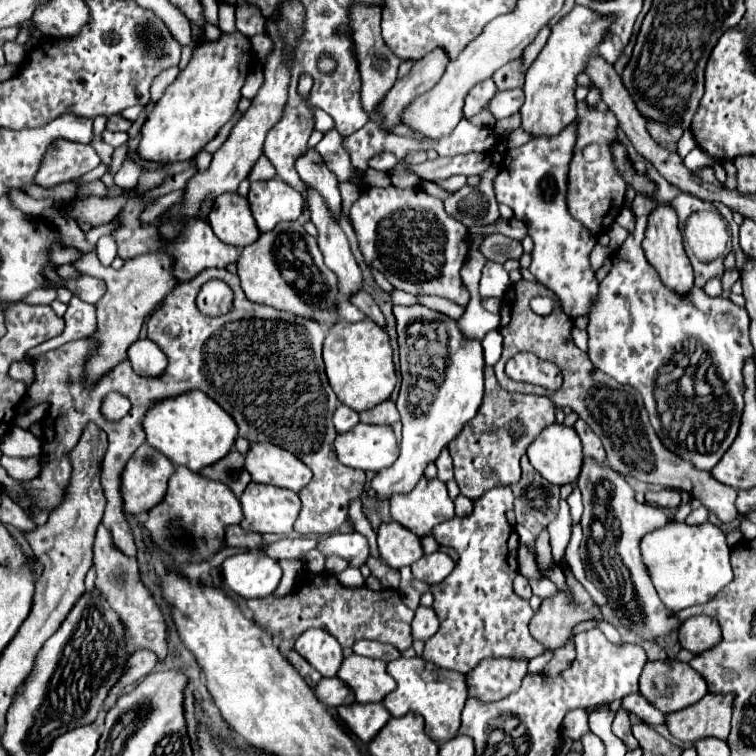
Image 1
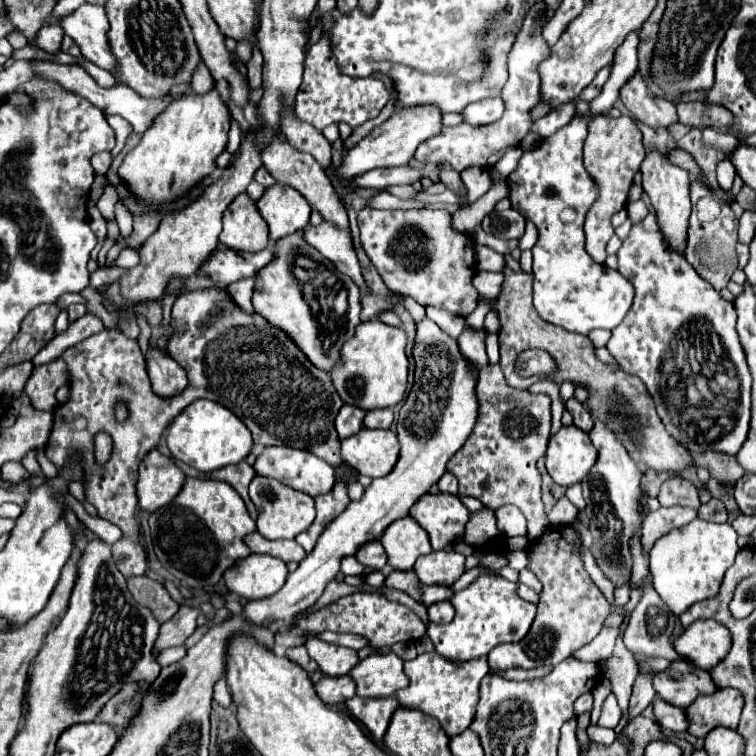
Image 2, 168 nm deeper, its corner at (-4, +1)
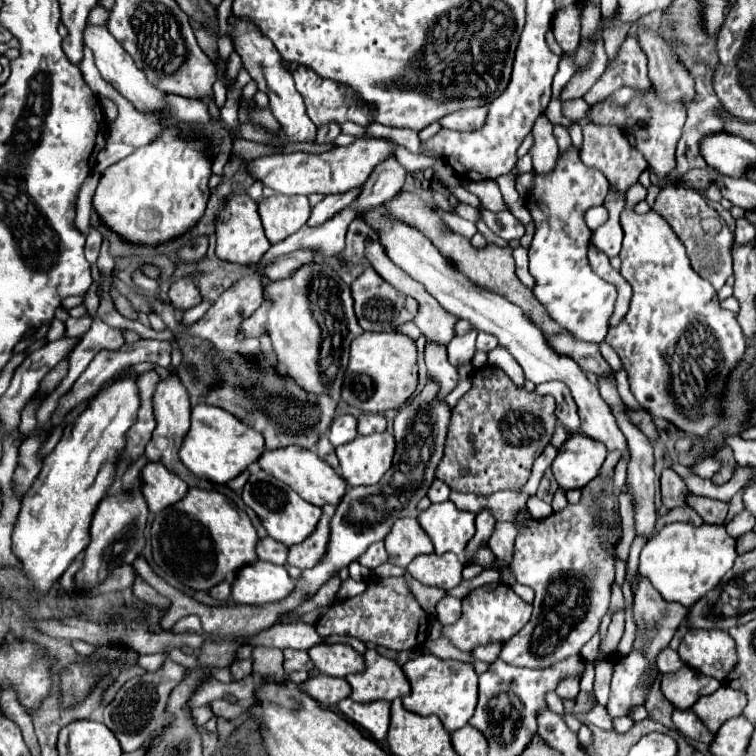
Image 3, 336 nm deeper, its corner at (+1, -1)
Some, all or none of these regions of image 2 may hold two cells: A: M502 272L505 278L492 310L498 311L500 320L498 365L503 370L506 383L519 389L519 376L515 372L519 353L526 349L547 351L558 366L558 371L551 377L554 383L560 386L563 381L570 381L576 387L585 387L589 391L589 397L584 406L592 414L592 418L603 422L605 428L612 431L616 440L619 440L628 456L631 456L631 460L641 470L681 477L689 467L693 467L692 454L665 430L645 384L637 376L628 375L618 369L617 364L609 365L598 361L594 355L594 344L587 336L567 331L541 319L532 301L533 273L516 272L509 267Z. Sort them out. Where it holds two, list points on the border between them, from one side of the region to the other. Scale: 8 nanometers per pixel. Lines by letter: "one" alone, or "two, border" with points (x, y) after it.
A: one

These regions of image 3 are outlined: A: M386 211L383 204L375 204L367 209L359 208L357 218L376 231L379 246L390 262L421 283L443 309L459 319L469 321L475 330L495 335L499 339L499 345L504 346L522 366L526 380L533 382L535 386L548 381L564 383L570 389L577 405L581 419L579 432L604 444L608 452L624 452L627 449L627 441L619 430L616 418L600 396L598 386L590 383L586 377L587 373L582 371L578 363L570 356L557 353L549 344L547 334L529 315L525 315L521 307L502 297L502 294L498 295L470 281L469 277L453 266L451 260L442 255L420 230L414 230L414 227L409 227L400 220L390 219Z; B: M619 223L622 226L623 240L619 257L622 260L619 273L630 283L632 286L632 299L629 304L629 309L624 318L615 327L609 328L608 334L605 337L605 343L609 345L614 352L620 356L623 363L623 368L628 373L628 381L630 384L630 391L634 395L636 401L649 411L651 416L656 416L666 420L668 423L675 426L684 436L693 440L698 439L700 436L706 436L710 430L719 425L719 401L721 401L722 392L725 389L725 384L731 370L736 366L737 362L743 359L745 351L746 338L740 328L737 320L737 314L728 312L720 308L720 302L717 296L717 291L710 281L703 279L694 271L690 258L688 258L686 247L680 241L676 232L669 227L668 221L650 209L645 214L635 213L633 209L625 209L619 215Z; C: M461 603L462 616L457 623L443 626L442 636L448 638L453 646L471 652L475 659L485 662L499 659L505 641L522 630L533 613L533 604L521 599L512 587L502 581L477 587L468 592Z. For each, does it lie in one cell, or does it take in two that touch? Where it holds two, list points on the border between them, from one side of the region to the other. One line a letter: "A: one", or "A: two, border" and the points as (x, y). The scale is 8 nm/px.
A: one
B: one
C: two, border (504, 642), (493, 640), (477, 645), (470, 651)

